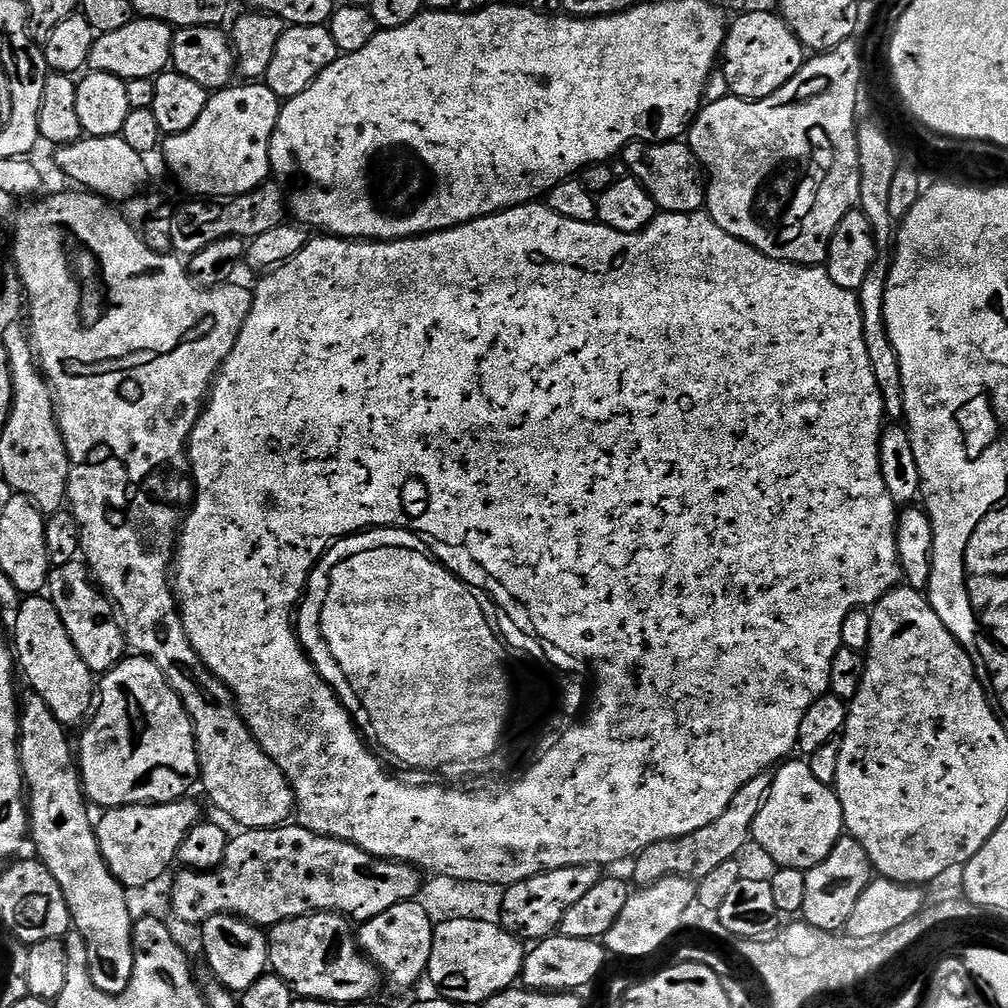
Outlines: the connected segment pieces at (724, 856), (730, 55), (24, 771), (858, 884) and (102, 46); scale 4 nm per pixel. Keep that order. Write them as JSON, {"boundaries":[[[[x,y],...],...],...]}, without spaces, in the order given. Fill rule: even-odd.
{"boundaries":[[[[765,774],[746,782],[734,798],[730,798],[730,806],[722,810],[722,818],[718,818],[710,826],[702,826],[702,830],[694,830],[694,834],[686,834],[677,840],[663,840],[654,842],[654,846],[646,846],[631,861],[632,880],[631,883],[640,888],[649,888],[651,884],[657,884],[671,876],[681,876],[683,880],[699,882],[706,874],[722,862],[730,862],[739,857],[739,852],[744,847],[749,847],[752,835],[752,823],[758,816],[758,810],[764,805],[768,791],[772,785],[772,776]]],[[[747,11],[746,16],[727,25],[722,49],[722,75],[729,84],[731,95],[739,96],[741,100],[770,98],[775,91],[786,86],[794,74],[801,72],[806,63],[804,45],[792,33],[784,17],[772,12]]],[[[35,694],[23,697],[18,708],[19,735],[18,749],[20,755],[20,774],[23,777],[28,810],[28,830],[30,844],[36,847],[35,855],[41,864],[54,874],[54,882],[62,890],[62,898],[66,898],[66,906],[70,910],[72,928],[79,932],[86,942],[88,951],[88,973],[90,982],[99,992],[108,996],[117,996],[130,986],[130,978],[134,974],[134,946],[132,945],[132,925],[134,915],[128,909],[129,893],[116,881],[106,866],[100,847],[96,842],[96,829],[93,817],[88,817],[90,805],[81,789],[78,775],[78,764],[74,759],[74,748],[68,745],[65,725],[59,724],[54,714]]],[[[840,839],[825,860],[818,862],[818,866],[807,869],[803,919],[818,930],[839,933],[847,925],[858,898],[862,898],[862,890],[866,890],[873,876],[872,863],[858,841]]],[[[134,18],[122,30],[113,32],[99,33],[90,50],[88,59],[88,68],[93,72],[105,72],[114,74],[119,80],[125,82],[129,80],[152,80],[165,71],[172,63],[172,34],[173,27],[171,24],[163,24],[161,20],[146,20],[143,18]]]]}

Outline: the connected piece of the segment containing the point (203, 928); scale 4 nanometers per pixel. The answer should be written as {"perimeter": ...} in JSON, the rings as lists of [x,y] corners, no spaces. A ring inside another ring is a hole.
{"perimeter":[[[212,916],[199,925],[200,940],[204,943],[204,960],[210,971],[216,975],[215,983],[228,989],[233,994],[239,994],[254,986],[258,978],[269,971],[268,937],[265,929],[249,924],[239,916]]]}

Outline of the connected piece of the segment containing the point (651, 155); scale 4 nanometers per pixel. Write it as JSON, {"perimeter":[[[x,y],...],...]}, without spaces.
{"perimeter":[[[633,142],[624,149],[622,160],[628,163],[631,179],[637,180],[654,198],[660,212],[699,212],[705,207],[705,173],[699,158],[684,142]]]}

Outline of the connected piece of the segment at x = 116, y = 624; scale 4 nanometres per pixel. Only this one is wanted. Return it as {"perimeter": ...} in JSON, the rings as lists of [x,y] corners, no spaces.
{"perimeter":[[[79,559],[71,560],[61,568],[52,568],[48,573],[46,592],[58,610],[78,654],[82,656],[82,662],[86,662],[93,674],[109,672],[125,659],[126,637],[121,621],[109,597],[99,587],[90,583],[90,573]]]}

